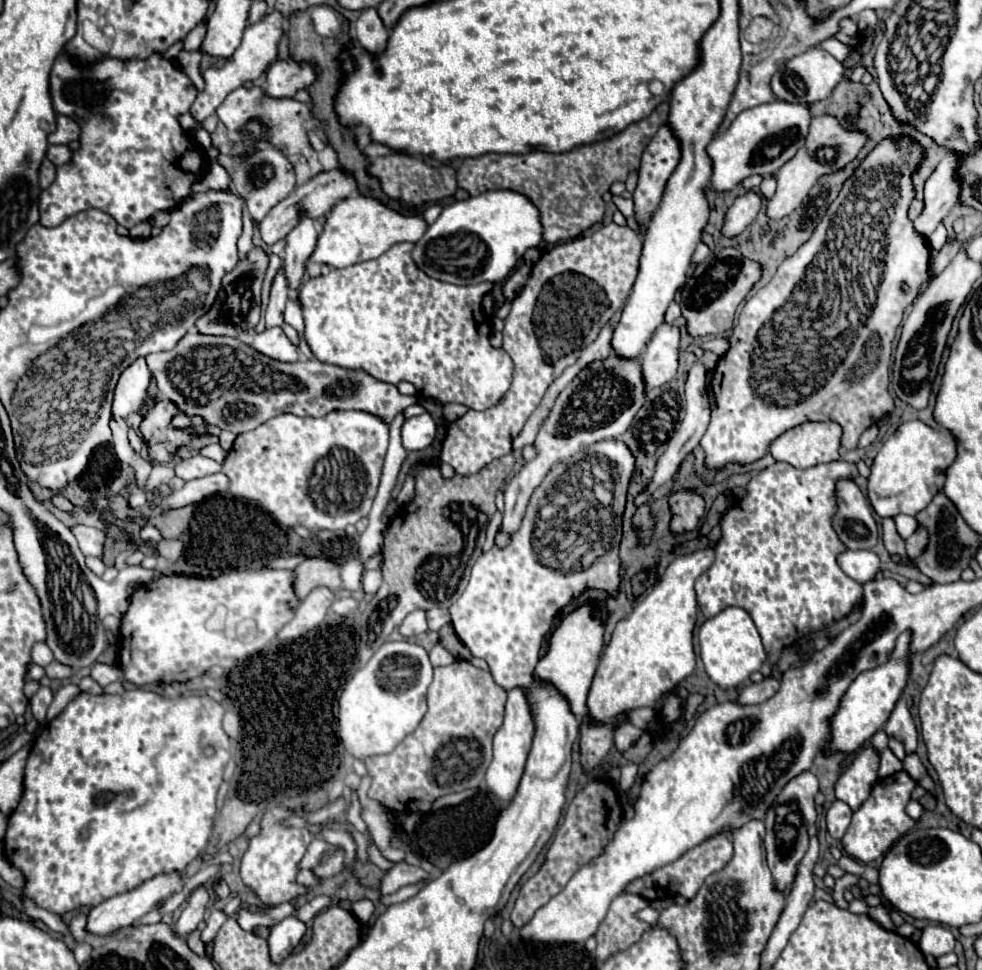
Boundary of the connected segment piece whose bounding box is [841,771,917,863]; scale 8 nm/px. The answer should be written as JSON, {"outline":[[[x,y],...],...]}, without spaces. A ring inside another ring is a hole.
{"outline":[[[899,771],[893,777],[877,781],[871,797],[863,803],[863,807],[857,813],[853,813],[851,825],[845,837],[841,839],[843,851],[861,863],[869,863],[883,857],[883,853],[887,853],[887,849],[915,825],[915,821],[905,813],[905,805],[909,803],[915,785],[917,783],[905,771]]]}

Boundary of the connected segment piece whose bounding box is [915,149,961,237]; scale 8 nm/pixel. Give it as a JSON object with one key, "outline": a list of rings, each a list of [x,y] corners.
{"outline":[[[945,149],[941,163],[925,183],[925,209],[915,219],[915,229],[925,237],[929,237],[935,231],[935,227],[959,199],[961,193],[961,179],[957,175],[959,161],[961,155],[957,151]]]}

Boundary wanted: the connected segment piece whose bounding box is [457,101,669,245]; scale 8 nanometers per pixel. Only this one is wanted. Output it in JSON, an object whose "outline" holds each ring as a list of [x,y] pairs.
{"outline":[[[663,101],[655,111],[631,123],[621,133],[611,135],[609,139],[575,147],[569,153],[547,153],[547,151],[529,151],[525,155],[497,155],[487,153],[477,159],[465,159],[457,169],[457,183],[469,195],[479,195],[491,189],[511,189],[523,193],[533,201],[541,211],[543,241],[555,245],[559,241],[569,241],[579,237],[591,225],[603,219],[605,203],[603,193],[615,181],[625,181],[633,169],[639,169],[643,149],[653,139],[661,123],[669,115],[669,103]]]}

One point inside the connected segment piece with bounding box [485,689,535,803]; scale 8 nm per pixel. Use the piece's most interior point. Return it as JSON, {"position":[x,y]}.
{"position":[512,743]}

